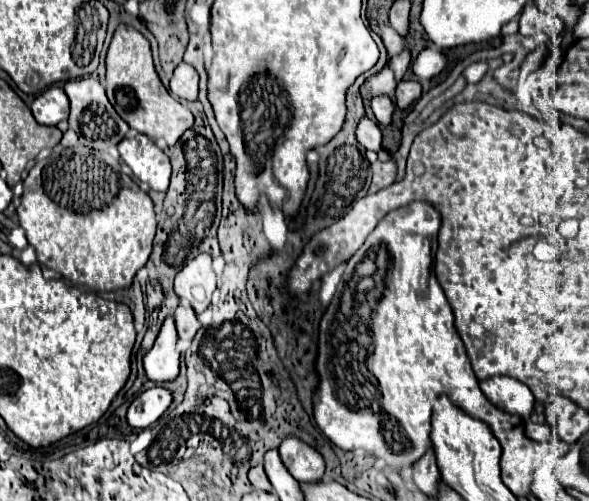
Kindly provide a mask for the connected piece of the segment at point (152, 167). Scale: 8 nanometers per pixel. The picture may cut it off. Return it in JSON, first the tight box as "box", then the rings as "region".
{"box":[119,134,171,192],"region":[[[143,134],[125,138],[119,144],[119,154],[123,162],[133,170],[133,174],[151,186],[151,190],[165,192],[171,180],[169,156],[155,146],[155,142]]]}

